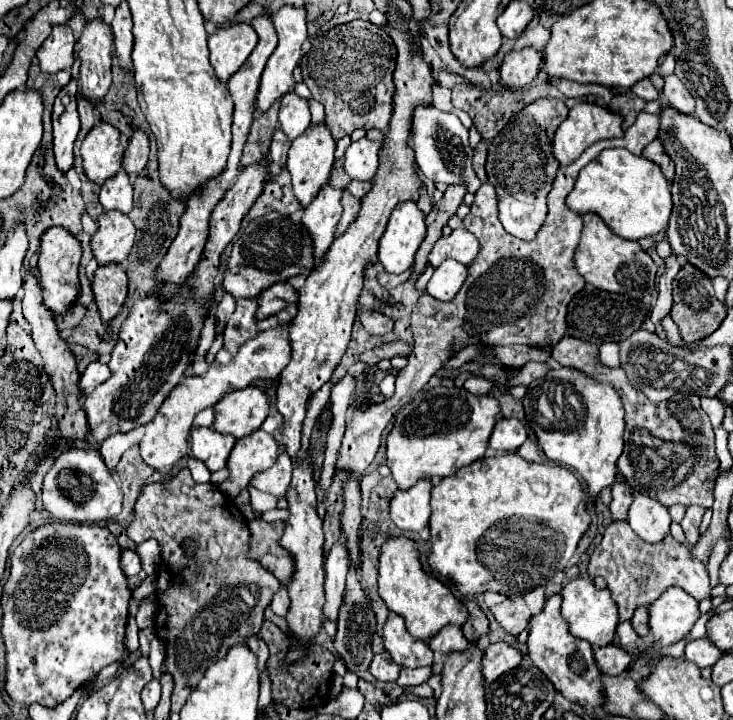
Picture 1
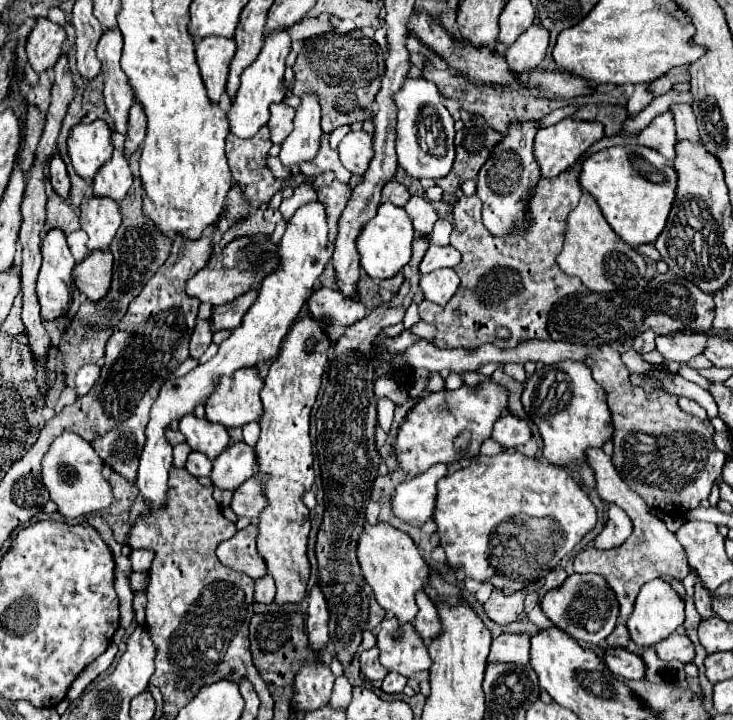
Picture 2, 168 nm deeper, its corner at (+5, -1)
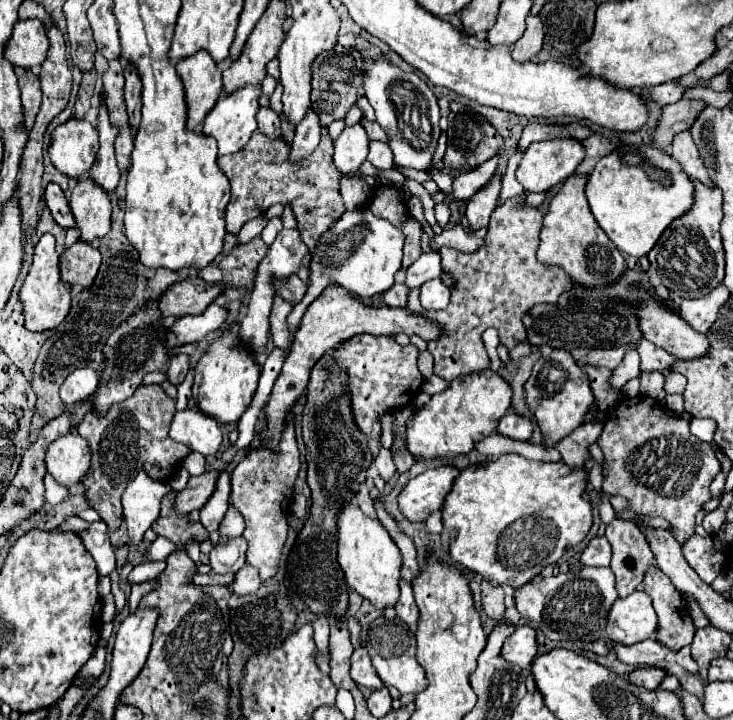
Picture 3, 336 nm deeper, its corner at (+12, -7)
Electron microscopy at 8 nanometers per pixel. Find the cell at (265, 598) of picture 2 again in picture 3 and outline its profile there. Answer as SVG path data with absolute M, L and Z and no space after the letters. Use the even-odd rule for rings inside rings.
M244 565L240 571L236 571L236 575L234 575L236 579L232 581L232 591L236 593L236 595L248 595L248 593L252 593L252 591L256 591L258 589L258 585L260 585L260 577L258 577L258 571L256 571L256 567L252 567L252 565Z

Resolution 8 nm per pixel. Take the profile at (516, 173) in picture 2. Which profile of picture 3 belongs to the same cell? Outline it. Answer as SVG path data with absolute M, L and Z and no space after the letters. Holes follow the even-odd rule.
M494 177L484 189L480 189L466 207L466 219L472 231L488 225L488 217L496 209L496 201L500 195L500 177Z

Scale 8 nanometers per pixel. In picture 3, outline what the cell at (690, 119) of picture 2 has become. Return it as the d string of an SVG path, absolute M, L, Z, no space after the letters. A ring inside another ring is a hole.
M682 131L672 139L672 157L682 165L682 169L688 173L690 179L704 183L710 189L714 187L714 183L710 181L710 177L706 173L706 167L700 159L698 147L692 141L690 131Z

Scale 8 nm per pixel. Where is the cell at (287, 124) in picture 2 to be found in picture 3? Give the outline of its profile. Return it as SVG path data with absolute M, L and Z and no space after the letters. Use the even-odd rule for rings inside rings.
M260 107L260 111L256 113L256 121L258 121L258 129L264 131L264 135L268 135L270 139L278 139L282 135L280 117L270 107Z

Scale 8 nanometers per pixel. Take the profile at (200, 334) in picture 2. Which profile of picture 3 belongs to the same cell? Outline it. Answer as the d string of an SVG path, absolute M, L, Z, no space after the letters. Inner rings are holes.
M178 355L178 357L170 359L170 363L168 363L168 371L166 371L166 377L168 377L168 381L170 381L172 385L180 385L180 383L184 381L188 369L190 369L188 357L186 357L186 355Z

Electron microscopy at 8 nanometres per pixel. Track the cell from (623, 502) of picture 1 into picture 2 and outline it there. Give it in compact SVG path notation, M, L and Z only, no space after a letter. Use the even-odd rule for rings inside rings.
M609 505L607 513L609 519L595 539L597 549L613 549L631 535L631 519L627 517L627 513L623 513L623 509L617 509L617 505Z

